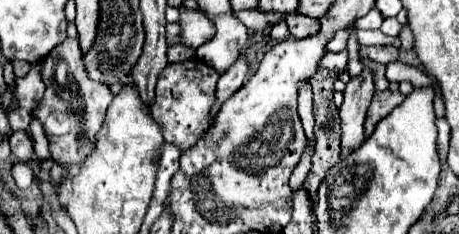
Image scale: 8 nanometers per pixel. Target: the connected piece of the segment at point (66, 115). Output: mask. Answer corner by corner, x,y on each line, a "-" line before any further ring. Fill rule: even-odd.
66,38
52,52
48,52
48,56
42,60
42,80
46,84
46,92
32,116
44,126
52,158
58,164
68,166
74,174
80,160
84,160
86,150
94,146
96,132
102,128
106,108
114,96
106,84
90,80
76,38

